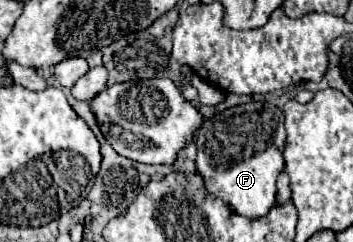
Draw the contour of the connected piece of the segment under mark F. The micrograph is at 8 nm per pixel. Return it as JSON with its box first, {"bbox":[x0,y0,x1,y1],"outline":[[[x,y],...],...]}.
{"bbox":[197,100,285,218],"outline":[[[255,100],[227,108],[205,120],[197,132],[197,174],[203,178],[211,196],[229,204],[235,214],[245,218],[263,218],[275,202],[275,180],[285,168],[285,128],[283,112],[267,102]]]}

